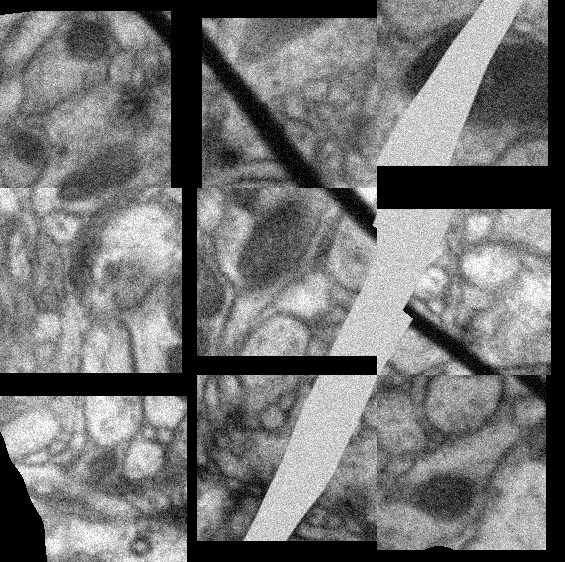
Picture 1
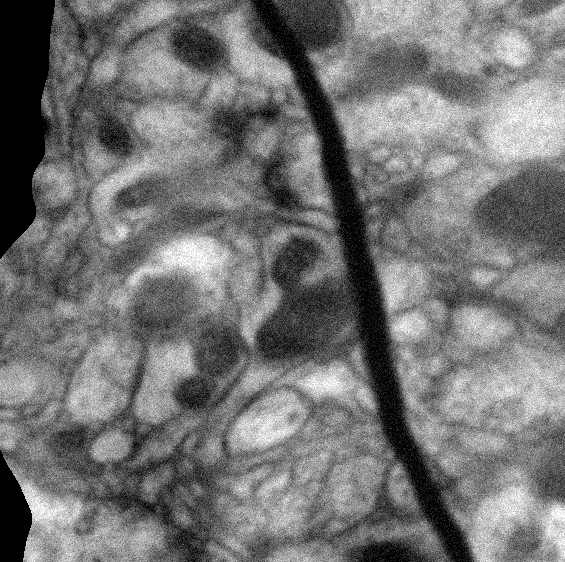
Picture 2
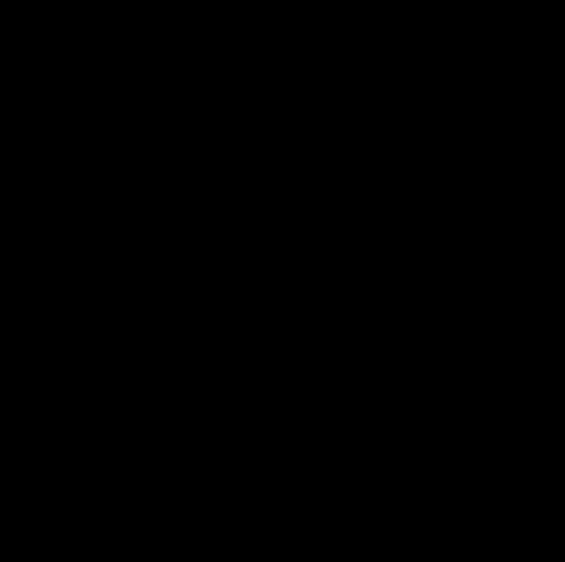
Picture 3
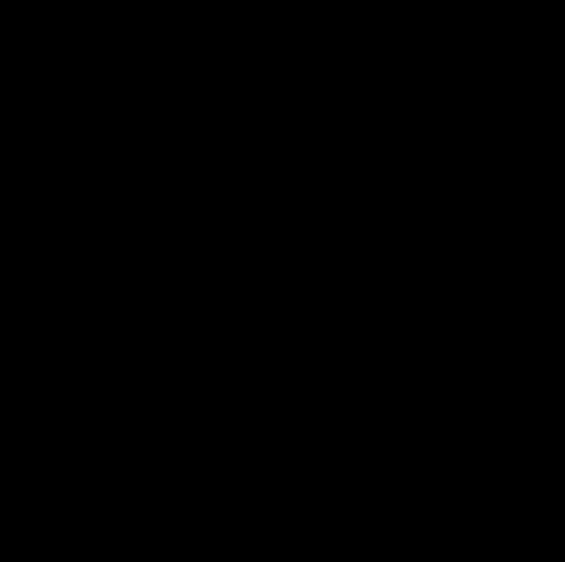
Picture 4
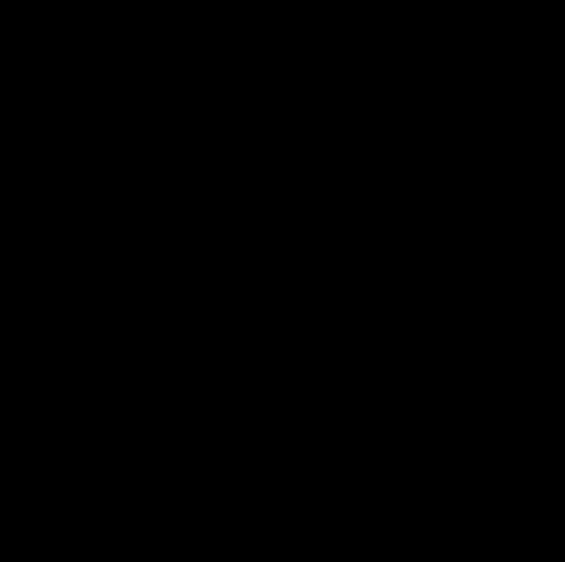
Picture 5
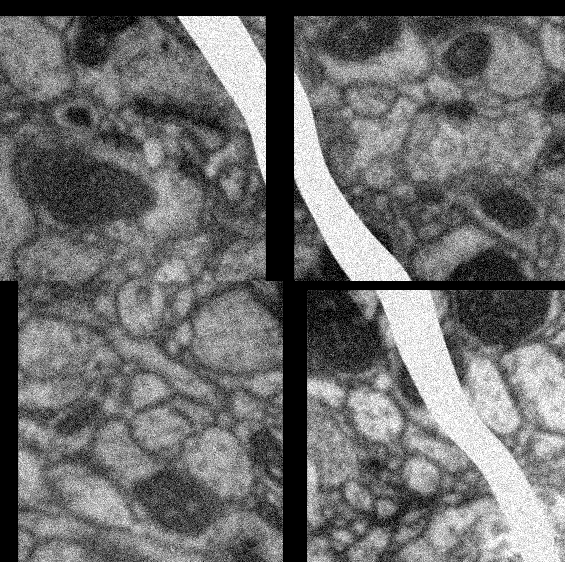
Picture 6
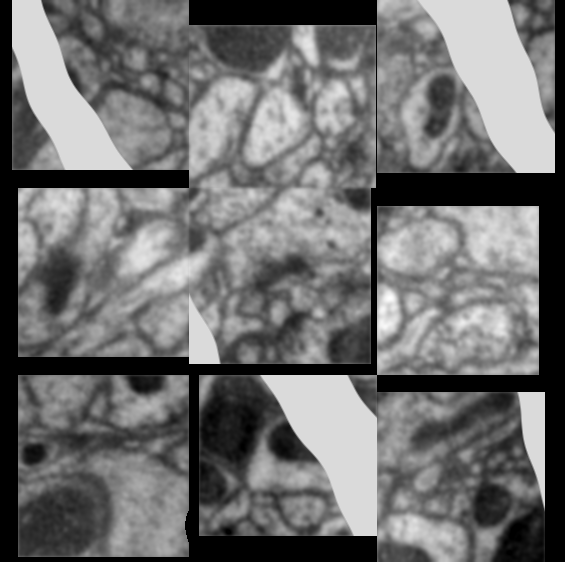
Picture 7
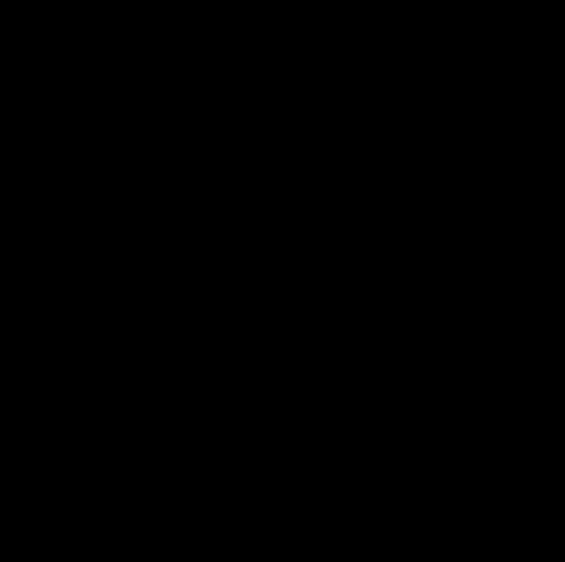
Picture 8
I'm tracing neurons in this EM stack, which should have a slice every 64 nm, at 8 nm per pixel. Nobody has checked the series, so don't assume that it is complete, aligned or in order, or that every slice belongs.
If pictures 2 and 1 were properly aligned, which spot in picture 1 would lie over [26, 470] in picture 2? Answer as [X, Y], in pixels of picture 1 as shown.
[68, 506]

